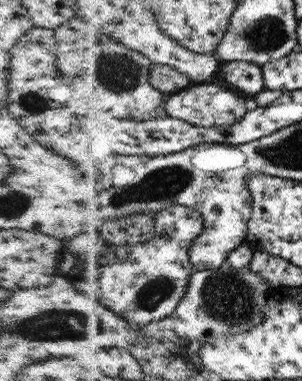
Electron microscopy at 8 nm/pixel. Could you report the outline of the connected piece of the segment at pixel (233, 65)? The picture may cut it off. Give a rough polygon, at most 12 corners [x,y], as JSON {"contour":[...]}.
{"contour":[[233,61],[222,67],[228,82],[248,97],[265,90],[258,63]]}

